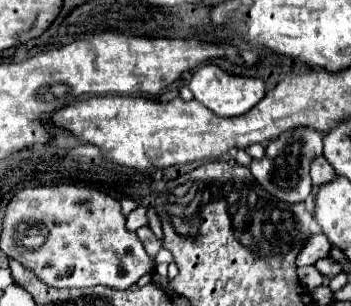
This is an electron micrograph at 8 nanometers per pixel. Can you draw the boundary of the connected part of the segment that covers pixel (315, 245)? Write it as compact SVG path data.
M317 234L309 238L307 246L297 256L297 266L315 264L319 258L329 258L329 256L331 256L331 242L327 240L325 234Z

